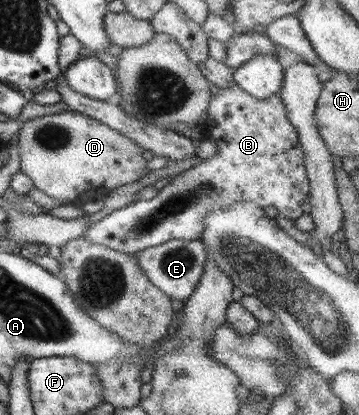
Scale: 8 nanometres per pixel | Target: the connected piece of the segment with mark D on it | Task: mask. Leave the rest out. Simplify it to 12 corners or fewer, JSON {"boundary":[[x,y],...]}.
{"boundary":[[69,109],[23,122],[18,171],[61,204],[103,199],[147,162]]}

